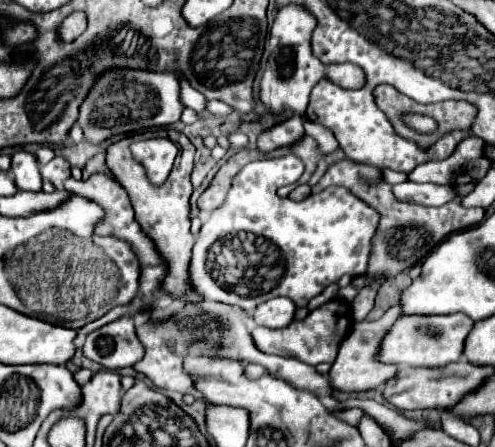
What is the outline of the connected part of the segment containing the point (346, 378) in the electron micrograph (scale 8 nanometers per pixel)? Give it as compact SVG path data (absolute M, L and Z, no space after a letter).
M393 306L389 308L383 318L375 320L375 322L369 322L369 320L363 320L363 322L357 322L351 326L349 330L349 336L345 338L345 342L341 344L339 348L339 354L337 354L337 360L335 364L331 366L329 370L329 382L335 390L341 390L341 392L365 392L365 390L373 390L377 386L381 386L383 382L387 382L389 378L393 378L397 366L389 366L389 364L381 364L375 358L375 352L377 352L377 346L385 334L385 330L395 322L395 314L399 314L401 306Z

